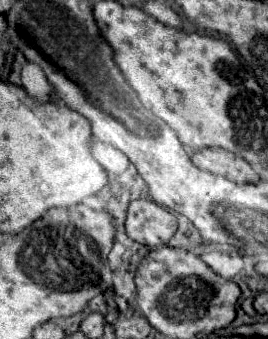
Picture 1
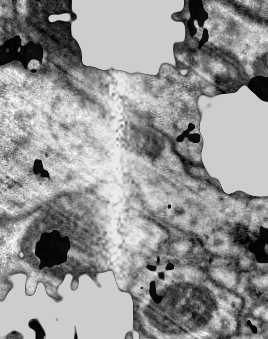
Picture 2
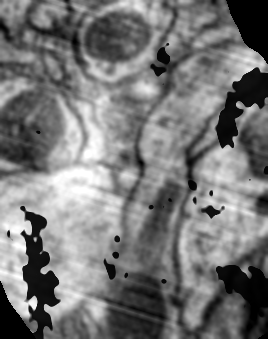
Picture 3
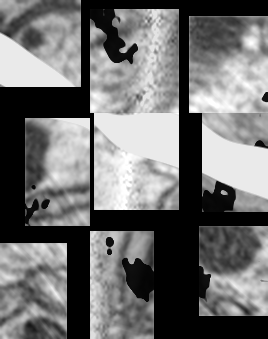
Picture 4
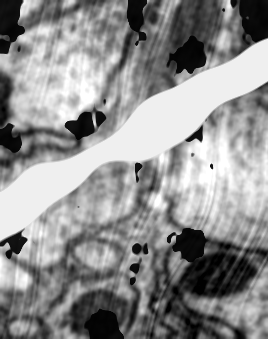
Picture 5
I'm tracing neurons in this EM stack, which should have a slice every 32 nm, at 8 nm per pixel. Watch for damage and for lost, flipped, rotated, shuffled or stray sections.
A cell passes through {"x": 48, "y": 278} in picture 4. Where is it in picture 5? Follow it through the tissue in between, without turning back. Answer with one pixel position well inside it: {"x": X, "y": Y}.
{"x": 104, "y": 257}

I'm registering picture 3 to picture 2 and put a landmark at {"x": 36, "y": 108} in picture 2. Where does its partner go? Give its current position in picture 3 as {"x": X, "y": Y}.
{"x": 71, "y": 260}

